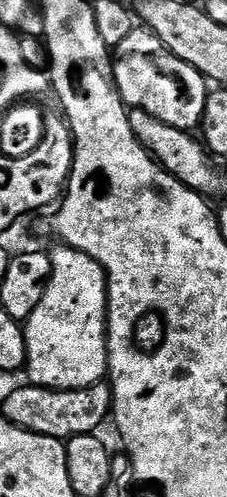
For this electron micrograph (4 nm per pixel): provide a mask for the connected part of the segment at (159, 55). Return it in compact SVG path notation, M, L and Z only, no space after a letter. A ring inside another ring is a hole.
M136 29L129 33L129 37L125 37L125 41L114 48L113 66L115 84L128 108L149 113L157 117L157 121L165 121L165 125L173 125L182 131L194 132L202 124L209 94L208 80L203 78L200 71L193 69L193 65L181 61L181 57L173 54L152 31Z

